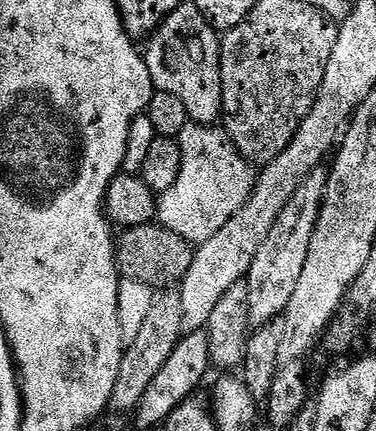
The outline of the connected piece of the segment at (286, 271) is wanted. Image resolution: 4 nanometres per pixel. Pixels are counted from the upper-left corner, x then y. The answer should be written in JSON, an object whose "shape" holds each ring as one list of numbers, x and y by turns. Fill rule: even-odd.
{"shape":[[300,187,276,218,271,233,260,244,246,275,249,284,248,306,251,325,264,325,285,313,288,302,292,298,292,290,296,290,296,285,300,282,320,208,321,205,316,203,315,193,309,187]]}

